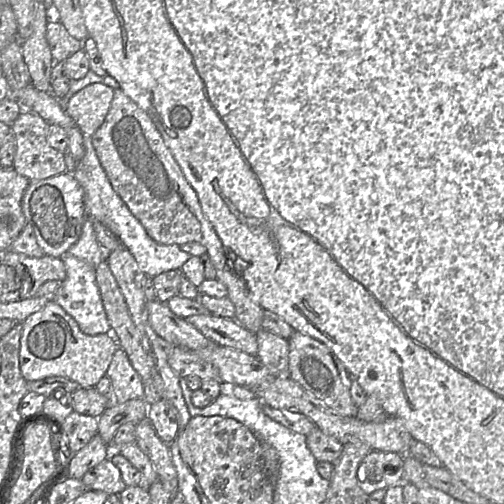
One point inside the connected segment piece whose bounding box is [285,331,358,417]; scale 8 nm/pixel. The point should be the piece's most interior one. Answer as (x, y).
(312, 365)

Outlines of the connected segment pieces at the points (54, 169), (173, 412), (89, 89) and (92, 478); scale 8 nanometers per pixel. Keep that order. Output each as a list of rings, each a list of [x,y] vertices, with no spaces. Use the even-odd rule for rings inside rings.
[[[23,110],[11,124],[11,133],[16,140],[13,168],[30,182],[45,180],[63,174],[67,170],[65,154],[51,147],[47,141],[48,126],[41,116],[28,110]]]
[[[161,399],[148,407],[147,418],[157,436],[167,445],[180,433],[179,414],[171,402]]]
[[[101,83],[90,84],[76,92],[68,101],[66,113],[83,135],[92,135],[103,124],[112,100],[114,89]]]
[[[107,458],[88,470],[82,477],[87,490],[119,495],[125,488],[120,470]]]

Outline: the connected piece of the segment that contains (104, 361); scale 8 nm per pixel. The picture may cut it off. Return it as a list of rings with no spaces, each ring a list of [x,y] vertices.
[[[55,301],[29,315],[22,322],[19,363],[27,382],[63,376],[82,388],[95,387],[106,375],[112,356],[119,347],[112,333],[84,334],[77,322]]]

